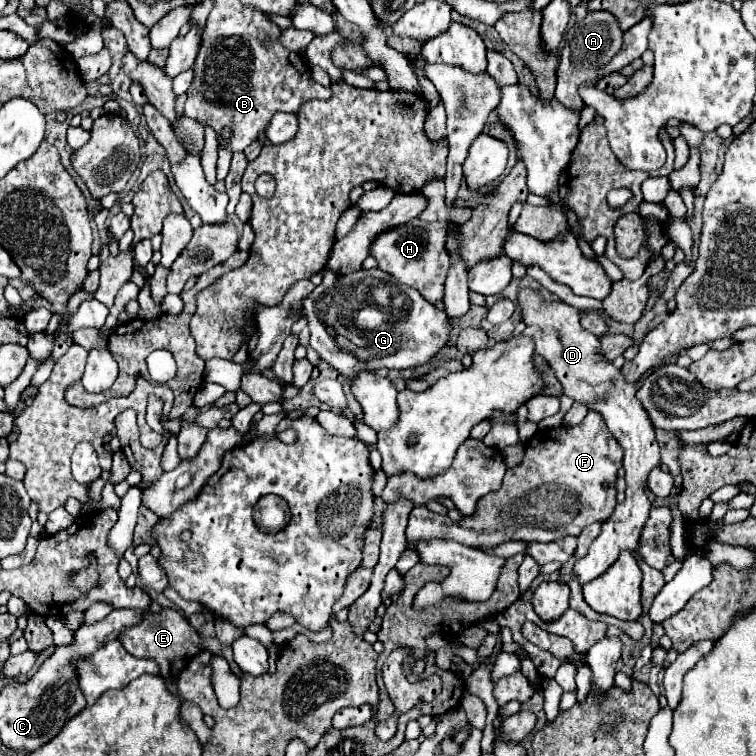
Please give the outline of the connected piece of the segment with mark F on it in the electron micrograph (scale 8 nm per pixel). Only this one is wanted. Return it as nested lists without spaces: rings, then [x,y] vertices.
[[[587,412],[587,416],[577,426],[557,426],[539,430],[525,446],[525,456],[519,466],[509,468],[503,478],[503,486],[497,492],[487,494],[479,500],[479,508],[475,516],[463,518],[461,522],[451,522],[447,516],[429,512],[425,506],[415,506],[411,510],[411,518],[407,524],[407,540],[431,540],[445,538],[455,540],[465,546],[481,546],[491,548],[505,540],[523,540],[523,542],[553,542],[565,536],[579,536],[579,532],[593,524],[605,522],[615,506],[617,506],[617,470],[623,466],[623,450],[619,442],[603,424],[603,418],[595,412]]]

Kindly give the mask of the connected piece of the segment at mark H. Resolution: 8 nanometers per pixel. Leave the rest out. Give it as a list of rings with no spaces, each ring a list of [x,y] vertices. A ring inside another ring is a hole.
[[[419,218],[411,220],[403,228],[395,228],[395,232],[383,232],[375,244],[371,244],[371,256],[379,262],[379,268],[391,276],[395,276],[401,284],[407,284],[419,294],[435,304],[443,300],[443,284],[447,276],[447,250],[445,250],[445,224],[431,222],[423,224]]]

